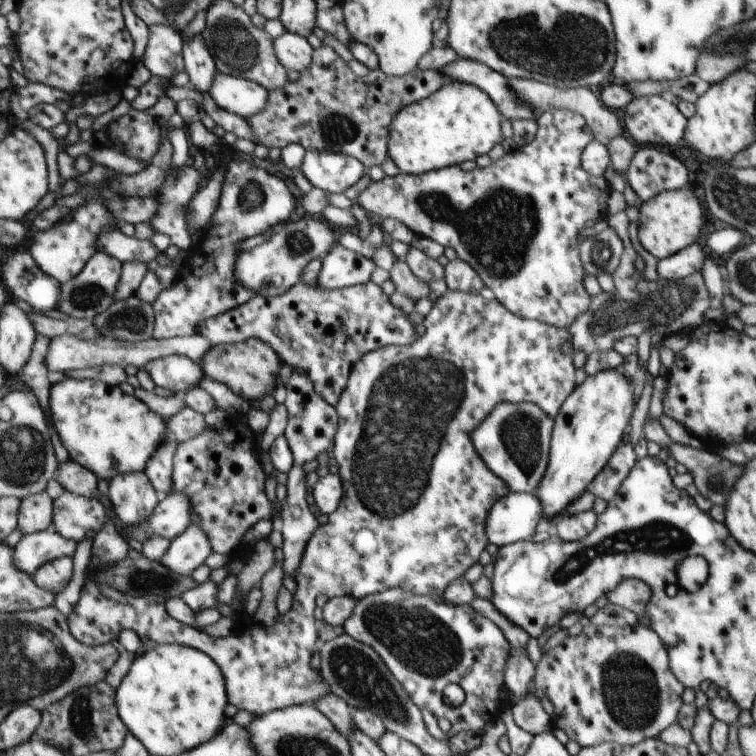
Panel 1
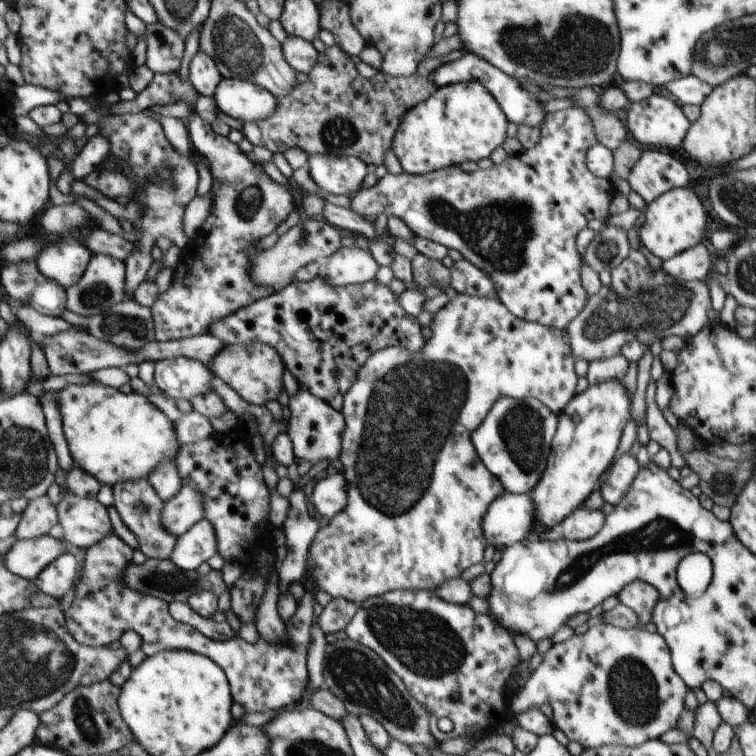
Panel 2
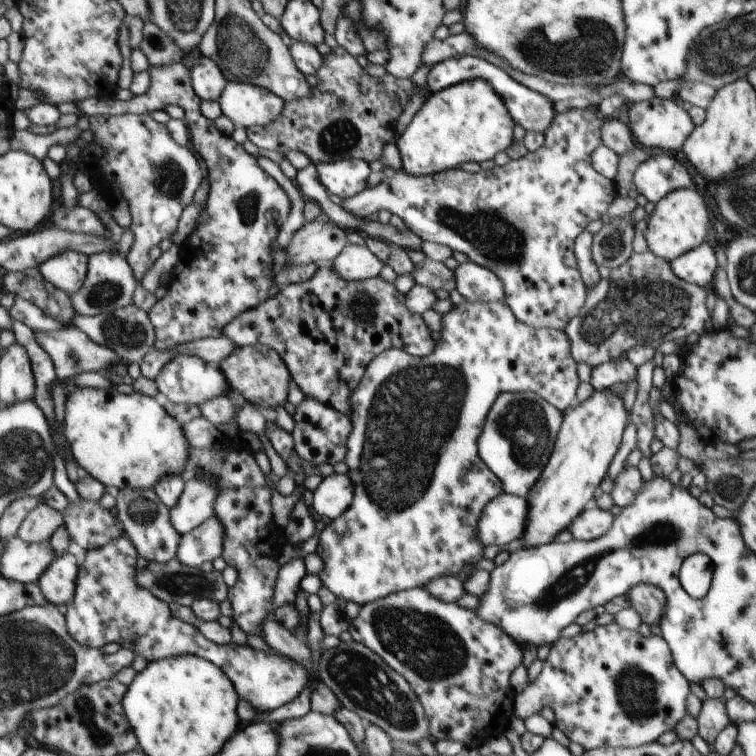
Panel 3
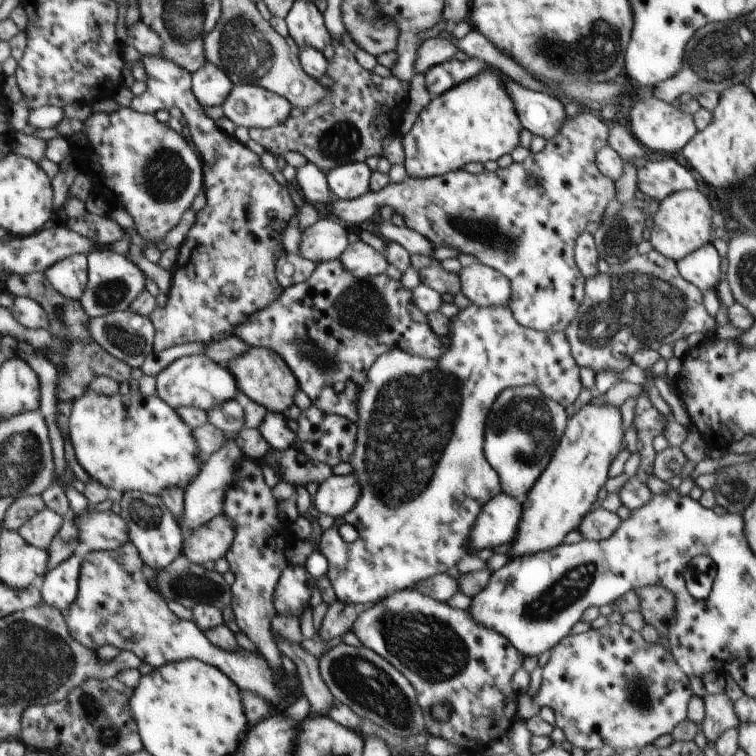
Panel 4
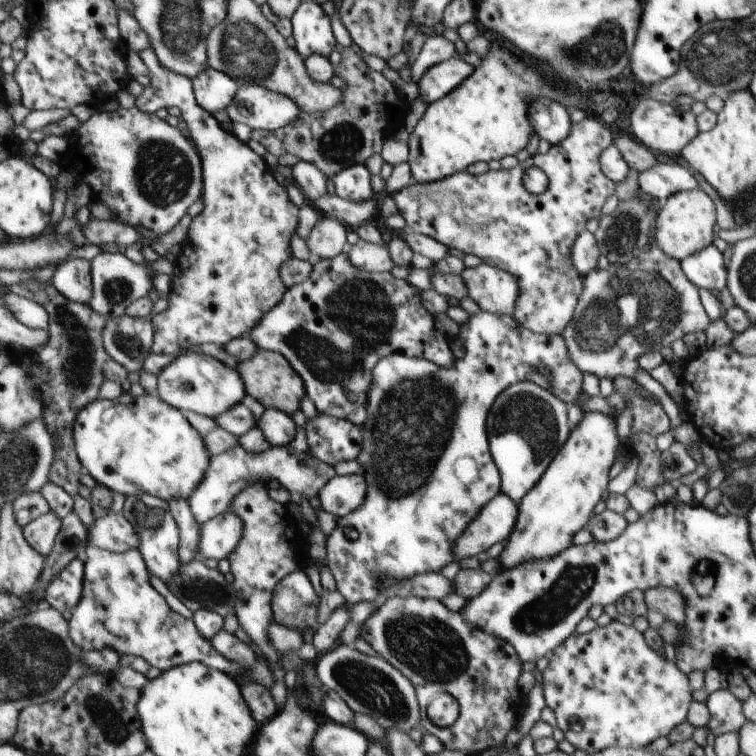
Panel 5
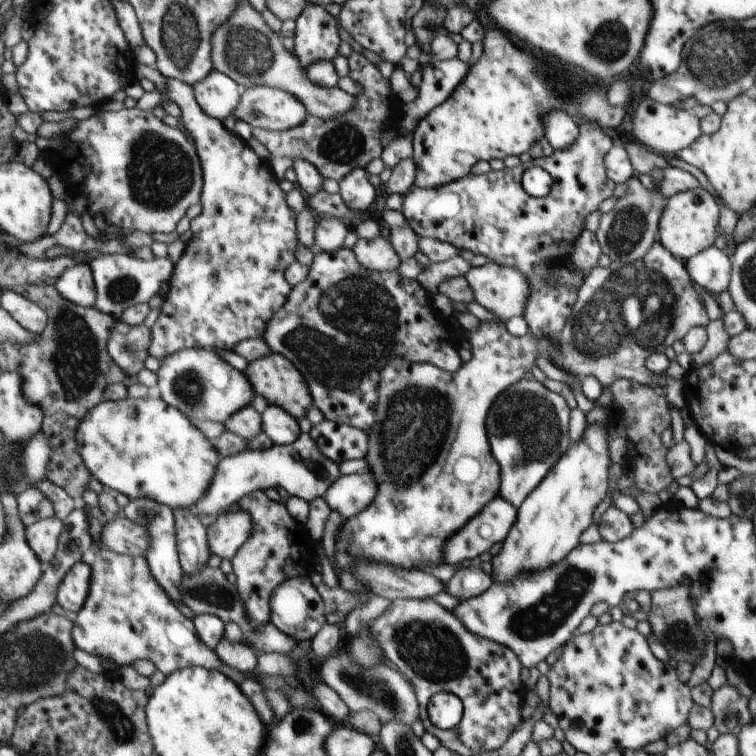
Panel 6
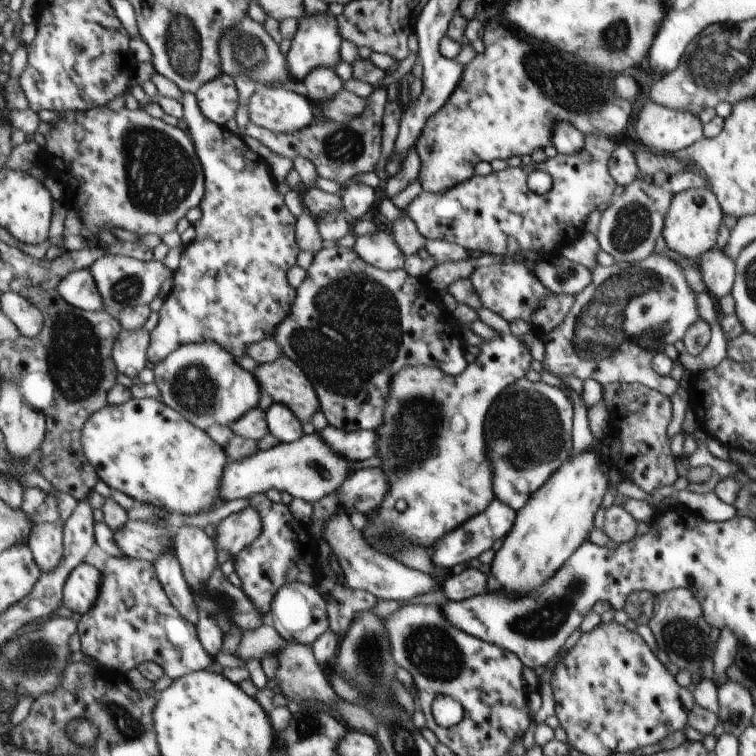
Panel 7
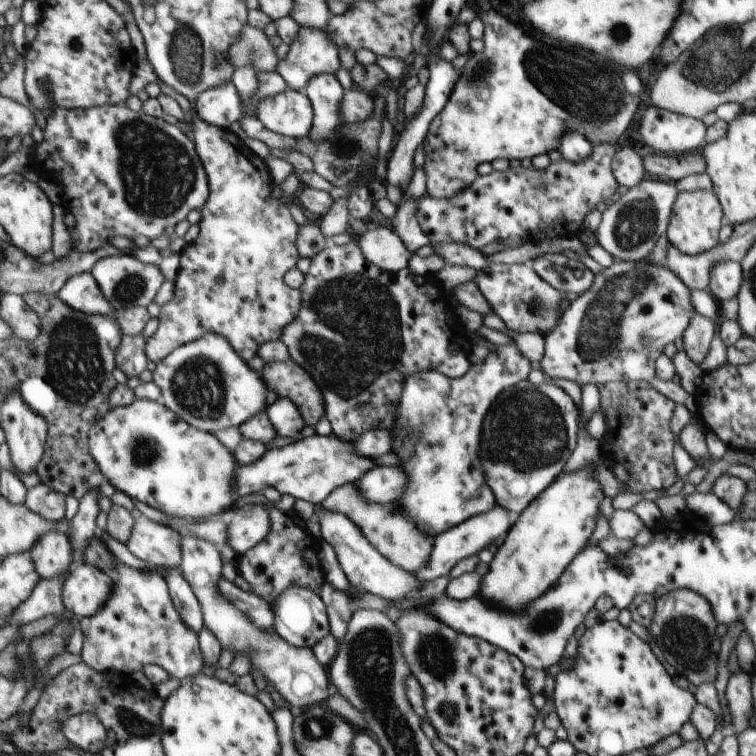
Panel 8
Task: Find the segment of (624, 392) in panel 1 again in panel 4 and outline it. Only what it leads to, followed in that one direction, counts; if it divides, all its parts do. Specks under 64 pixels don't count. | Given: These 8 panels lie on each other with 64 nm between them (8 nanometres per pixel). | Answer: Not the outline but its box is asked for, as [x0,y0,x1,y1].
[505,402,622,559]

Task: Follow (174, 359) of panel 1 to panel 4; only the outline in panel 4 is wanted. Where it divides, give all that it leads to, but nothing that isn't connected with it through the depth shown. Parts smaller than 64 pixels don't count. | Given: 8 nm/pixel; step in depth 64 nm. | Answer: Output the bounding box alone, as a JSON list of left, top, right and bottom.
[158,355,240,412]

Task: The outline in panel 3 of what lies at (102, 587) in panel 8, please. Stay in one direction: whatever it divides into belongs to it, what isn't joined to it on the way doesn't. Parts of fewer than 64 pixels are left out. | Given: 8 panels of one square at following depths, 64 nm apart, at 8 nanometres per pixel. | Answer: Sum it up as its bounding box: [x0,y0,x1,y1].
[39,554,82,608]

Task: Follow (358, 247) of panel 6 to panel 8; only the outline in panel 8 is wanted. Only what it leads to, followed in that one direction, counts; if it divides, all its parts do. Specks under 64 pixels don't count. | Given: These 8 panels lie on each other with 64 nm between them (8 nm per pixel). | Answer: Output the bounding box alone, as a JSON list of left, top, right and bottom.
[357,226,414,272]

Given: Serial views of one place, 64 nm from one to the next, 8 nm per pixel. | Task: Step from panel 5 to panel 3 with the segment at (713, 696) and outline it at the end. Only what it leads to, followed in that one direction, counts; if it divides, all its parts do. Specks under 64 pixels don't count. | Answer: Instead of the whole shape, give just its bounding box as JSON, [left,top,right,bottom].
[697,698,732,744]

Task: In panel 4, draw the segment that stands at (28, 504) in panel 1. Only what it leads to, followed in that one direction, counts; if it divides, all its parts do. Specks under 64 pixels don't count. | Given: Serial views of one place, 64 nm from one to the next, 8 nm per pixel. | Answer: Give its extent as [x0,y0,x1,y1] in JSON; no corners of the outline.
[19,509,65,550]

